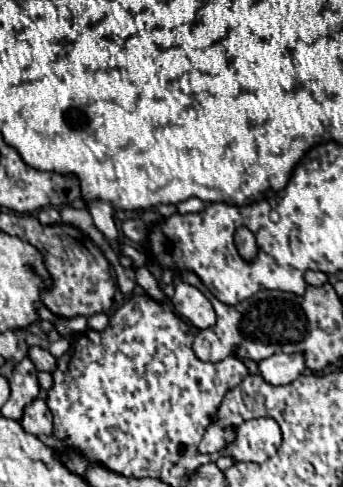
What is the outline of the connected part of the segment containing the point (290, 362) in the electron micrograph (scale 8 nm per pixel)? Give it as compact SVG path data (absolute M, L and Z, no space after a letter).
M271 355L259 361L259 375L271 385L287 385L305 371L301 355Z

